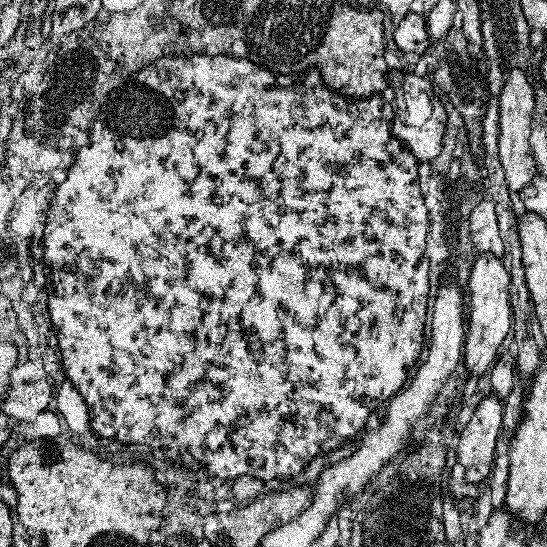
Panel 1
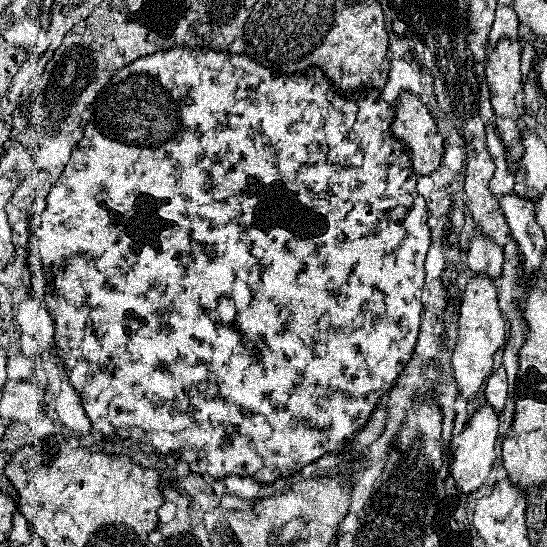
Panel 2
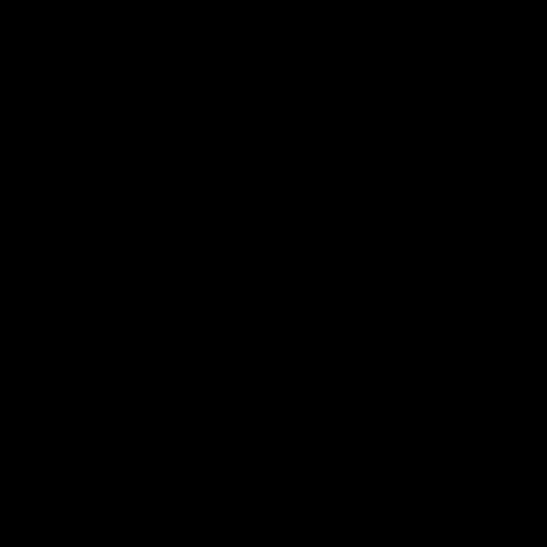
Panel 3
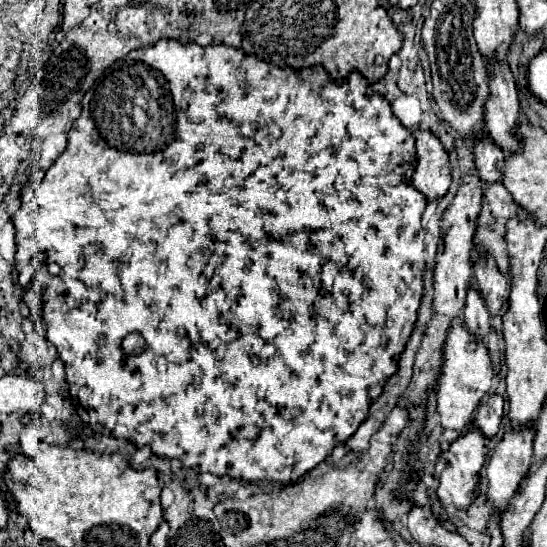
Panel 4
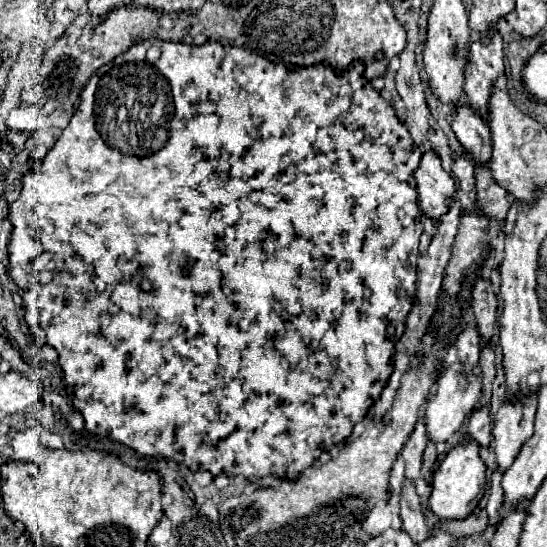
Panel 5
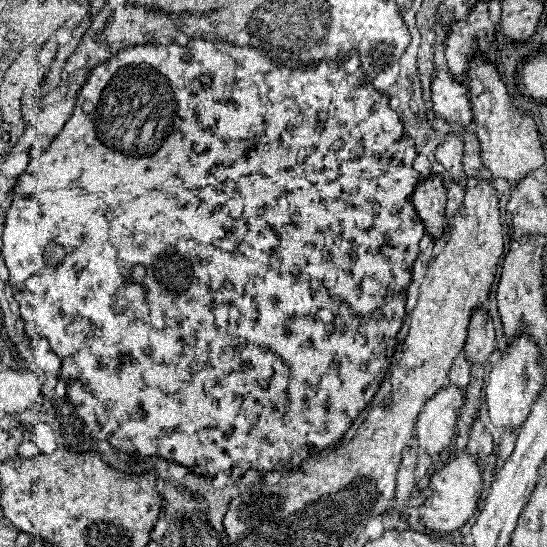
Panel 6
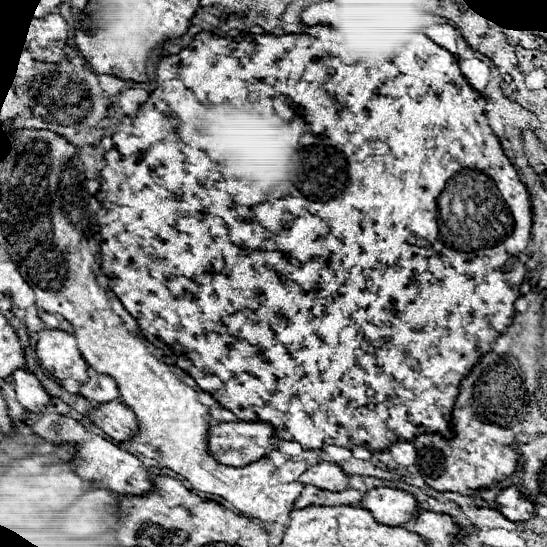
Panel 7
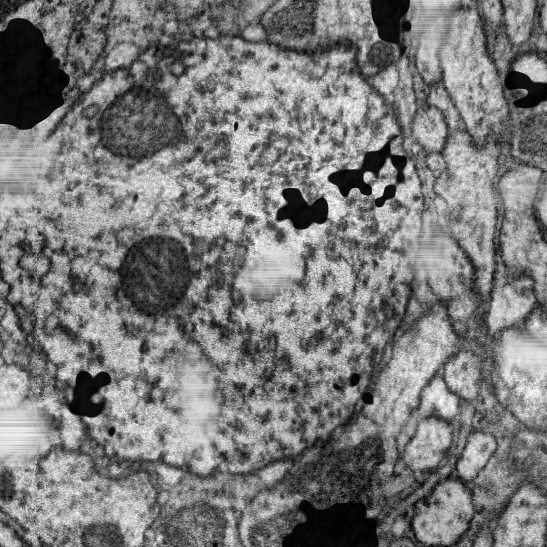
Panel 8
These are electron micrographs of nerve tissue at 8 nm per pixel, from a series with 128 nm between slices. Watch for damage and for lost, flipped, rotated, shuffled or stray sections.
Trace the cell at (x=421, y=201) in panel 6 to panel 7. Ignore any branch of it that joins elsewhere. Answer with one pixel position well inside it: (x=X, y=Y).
(x=235, y=444)

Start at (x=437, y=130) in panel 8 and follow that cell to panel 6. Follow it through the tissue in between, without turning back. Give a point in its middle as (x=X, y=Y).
(x=449, y=154)

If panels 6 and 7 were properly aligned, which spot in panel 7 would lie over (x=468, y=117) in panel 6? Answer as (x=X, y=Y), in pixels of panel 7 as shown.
(x=339, y=514)

